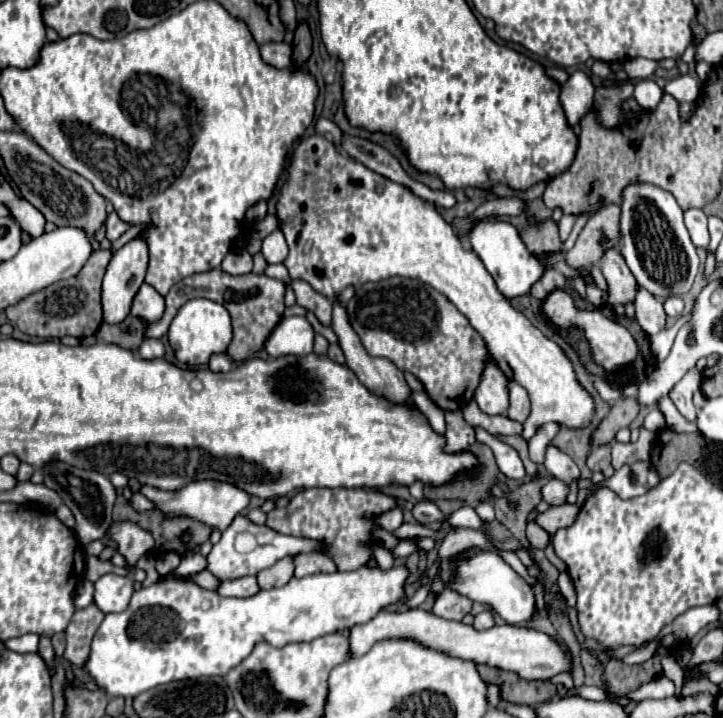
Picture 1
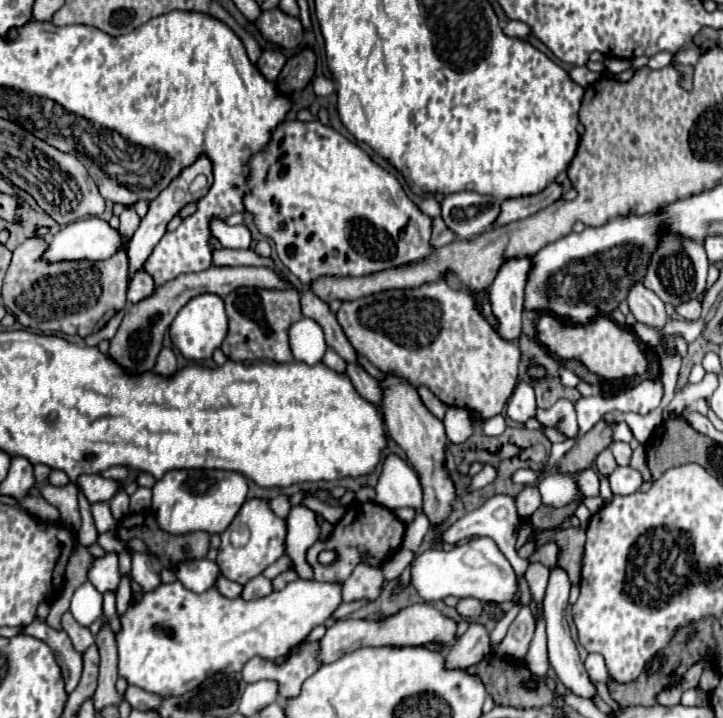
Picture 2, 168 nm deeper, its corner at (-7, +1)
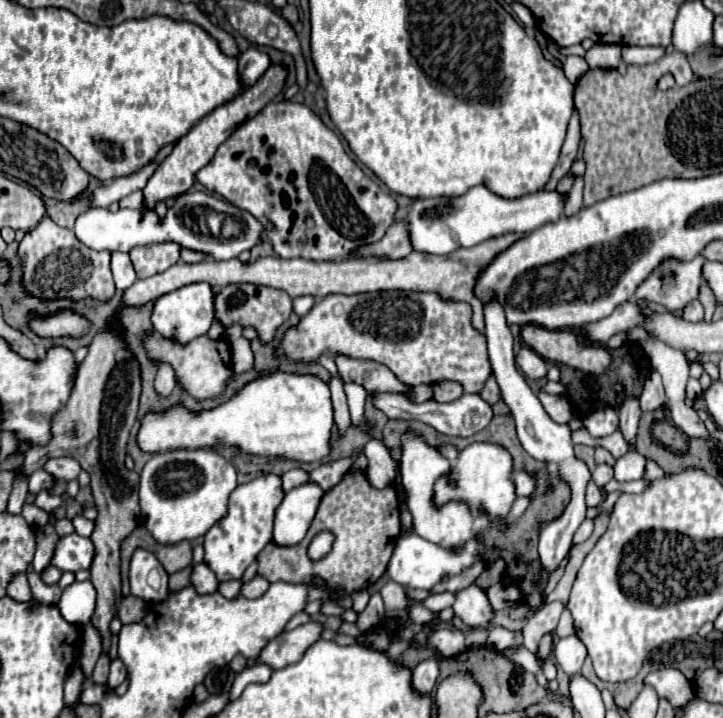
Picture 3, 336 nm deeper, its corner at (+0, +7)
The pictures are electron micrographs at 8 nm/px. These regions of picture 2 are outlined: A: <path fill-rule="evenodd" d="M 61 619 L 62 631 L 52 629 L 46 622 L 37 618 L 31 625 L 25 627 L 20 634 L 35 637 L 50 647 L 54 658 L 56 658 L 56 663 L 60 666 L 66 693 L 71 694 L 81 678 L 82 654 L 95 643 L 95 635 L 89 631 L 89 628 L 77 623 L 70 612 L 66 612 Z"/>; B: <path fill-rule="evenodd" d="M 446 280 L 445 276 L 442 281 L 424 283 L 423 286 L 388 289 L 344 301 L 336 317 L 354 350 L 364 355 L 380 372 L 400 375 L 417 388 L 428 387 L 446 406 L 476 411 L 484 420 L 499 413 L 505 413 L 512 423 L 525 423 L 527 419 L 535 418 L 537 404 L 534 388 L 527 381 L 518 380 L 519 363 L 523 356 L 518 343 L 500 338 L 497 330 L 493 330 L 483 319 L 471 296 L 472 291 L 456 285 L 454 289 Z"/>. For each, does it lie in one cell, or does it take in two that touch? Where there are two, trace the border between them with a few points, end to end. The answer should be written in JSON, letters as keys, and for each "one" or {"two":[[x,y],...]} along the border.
{"A":{"two":[[63,629],[71,644],[81,654]]},"B":{"two":[[517,379],[512,388],[511,395],[504,405],[504,412]]}}

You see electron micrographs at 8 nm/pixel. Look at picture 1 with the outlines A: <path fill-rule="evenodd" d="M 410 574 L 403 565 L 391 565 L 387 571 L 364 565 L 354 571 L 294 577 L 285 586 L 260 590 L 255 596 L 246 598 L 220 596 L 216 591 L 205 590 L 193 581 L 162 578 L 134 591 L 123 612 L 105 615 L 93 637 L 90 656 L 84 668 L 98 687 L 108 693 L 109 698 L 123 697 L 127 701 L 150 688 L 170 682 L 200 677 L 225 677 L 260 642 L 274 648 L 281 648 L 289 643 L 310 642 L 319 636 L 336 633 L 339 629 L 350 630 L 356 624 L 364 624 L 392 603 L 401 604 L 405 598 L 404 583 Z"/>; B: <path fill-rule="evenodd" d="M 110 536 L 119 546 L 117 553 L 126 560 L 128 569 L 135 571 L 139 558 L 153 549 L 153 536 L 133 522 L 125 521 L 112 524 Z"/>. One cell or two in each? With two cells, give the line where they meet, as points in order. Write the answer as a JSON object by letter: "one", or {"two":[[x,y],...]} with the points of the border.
{"A":"one","B":"one"}

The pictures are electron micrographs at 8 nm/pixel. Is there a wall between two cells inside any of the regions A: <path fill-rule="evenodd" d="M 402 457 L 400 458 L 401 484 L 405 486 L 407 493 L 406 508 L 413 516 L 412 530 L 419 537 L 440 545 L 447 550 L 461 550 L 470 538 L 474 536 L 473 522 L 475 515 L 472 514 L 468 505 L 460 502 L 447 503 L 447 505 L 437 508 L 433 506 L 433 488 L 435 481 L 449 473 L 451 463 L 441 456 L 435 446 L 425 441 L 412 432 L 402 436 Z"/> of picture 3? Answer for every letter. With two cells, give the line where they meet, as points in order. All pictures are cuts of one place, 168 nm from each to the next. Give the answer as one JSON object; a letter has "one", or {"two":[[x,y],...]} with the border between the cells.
{"A":"one"}

